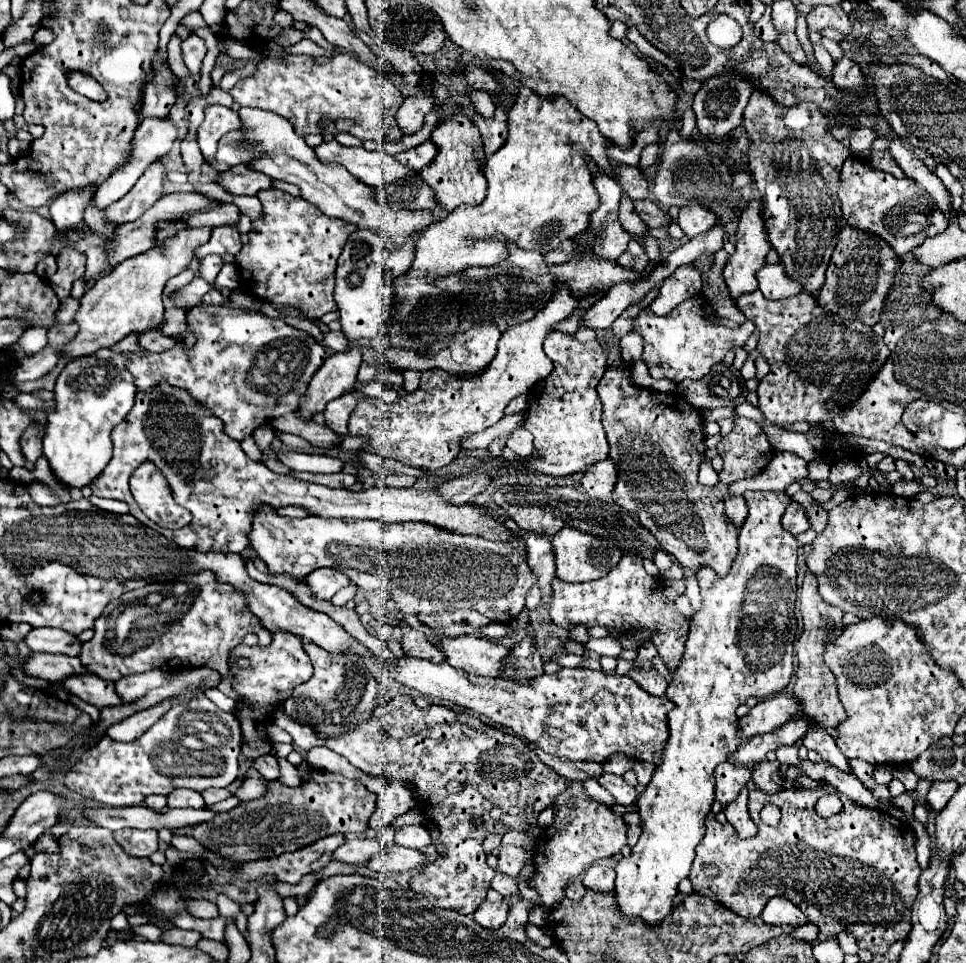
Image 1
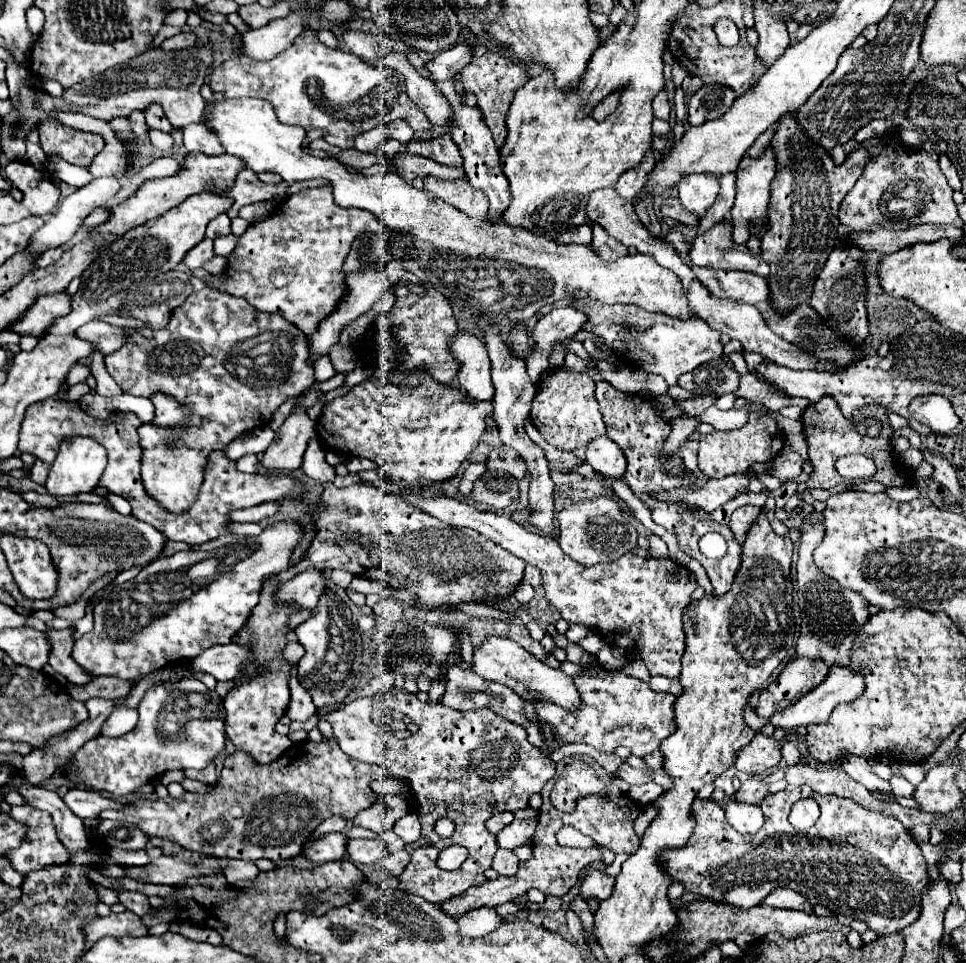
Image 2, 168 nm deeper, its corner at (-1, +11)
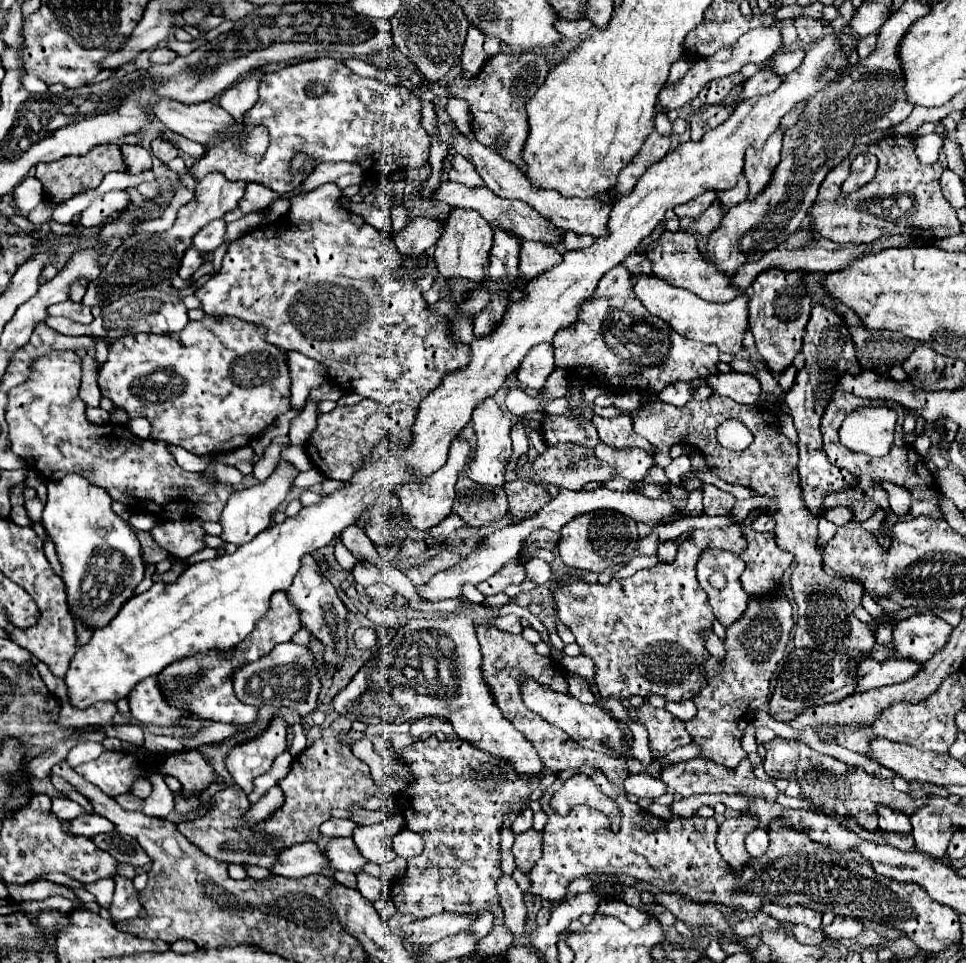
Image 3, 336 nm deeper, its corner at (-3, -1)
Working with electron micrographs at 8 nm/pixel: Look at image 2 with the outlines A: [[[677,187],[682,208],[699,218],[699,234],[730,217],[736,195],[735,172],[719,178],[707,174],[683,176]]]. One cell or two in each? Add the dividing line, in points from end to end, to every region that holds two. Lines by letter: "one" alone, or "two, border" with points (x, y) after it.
A: two, border (719, 178), (720, 188), (717, 195), (704, 216), (699, 219)

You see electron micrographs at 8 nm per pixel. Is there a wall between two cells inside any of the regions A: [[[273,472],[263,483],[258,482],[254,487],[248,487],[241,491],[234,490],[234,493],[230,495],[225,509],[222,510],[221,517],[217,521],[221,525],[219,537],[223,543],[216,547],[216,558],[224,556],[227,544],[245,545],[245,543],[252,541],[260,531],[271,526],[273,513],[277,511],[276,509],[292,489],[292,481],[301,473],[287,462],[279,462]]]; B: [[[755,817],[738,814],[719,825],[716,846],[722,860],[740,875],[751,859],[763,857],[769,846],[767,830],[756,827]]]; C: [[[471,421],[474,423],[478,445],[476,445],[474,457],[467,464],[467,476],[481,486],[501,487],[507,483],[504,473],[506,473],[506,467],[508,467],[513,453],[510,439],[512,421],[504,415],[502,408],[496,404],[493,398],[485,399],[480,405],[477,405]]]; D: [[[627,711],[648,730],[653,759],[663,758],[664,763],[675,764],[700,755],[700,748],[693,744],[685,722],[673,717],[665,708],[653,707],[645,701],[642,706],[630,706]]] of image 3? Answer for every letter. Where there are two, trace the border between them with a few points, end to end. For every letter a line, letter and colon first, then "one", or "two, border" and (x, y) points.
A: one
B: two, border (756, 828), (744, 838), (744, 846), (751, 858)
C: one
D: two, border (691, 742), (677, 746), (664, 758)

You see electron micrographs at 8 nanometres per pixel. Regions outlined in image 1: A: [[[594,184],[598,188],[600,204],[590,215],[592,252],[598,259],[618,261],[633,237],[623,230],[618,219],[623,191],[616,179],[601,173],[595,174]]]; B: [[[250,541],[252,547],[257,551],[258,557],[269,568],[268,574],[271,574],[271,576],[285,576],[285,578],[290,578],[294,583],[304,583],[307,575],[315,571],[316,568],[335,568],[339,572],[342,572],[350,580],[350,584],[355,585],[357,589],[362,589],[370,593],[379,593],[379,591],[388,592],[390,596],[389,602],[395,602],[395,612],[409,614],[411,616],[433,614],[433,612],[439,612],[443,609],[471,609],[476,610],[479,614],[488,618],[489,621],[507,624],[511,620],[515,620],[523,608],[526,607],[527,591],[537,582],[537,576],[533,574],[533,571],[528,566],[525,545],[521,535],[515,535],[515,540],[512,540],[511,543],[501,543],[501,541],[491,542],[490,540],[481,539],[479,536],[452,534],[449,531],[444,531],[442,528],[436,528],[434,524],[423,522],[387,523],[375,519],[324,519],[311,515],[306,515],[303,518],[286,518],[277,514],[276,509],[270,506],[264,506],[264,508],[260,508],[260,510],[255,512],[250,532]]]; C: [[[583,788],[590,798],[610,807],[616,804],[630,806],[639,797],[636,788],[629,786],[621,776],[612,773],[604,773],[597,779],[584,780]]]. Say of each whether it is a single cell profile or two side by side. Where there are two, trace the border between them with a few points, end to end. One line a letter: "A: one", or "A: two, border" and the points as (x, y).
A: one
B: one
C: two, border (596, 781), (608, 791), (618, 803)

